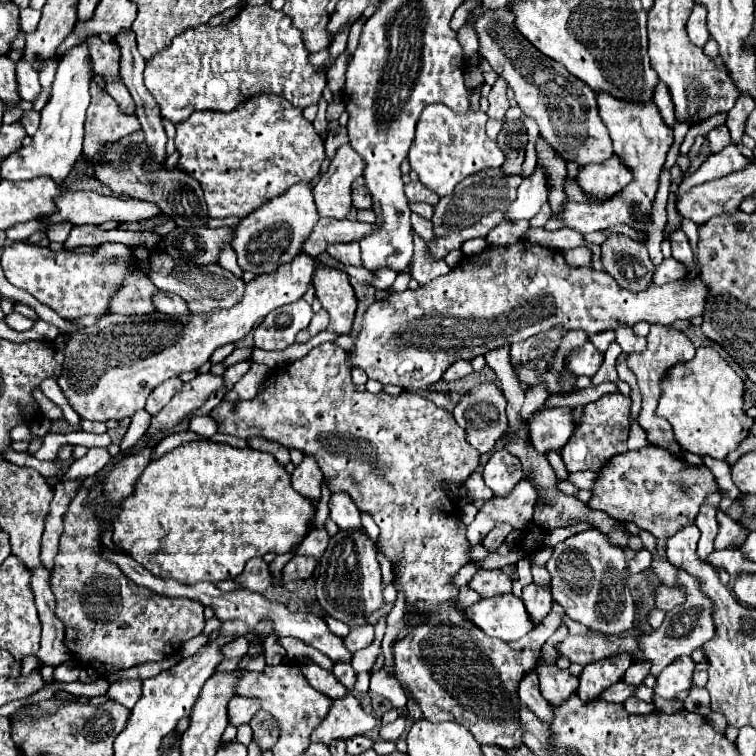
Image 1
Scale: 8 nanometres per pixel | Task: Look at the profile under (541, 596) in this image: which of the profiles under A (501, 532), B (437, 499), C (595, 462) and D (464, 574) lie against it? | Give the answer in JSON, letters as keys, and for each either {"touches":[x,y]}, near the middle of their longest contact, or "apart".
{"A":"apart","B":{"touches":[545,616]},"C":"apart","D":"apart"}

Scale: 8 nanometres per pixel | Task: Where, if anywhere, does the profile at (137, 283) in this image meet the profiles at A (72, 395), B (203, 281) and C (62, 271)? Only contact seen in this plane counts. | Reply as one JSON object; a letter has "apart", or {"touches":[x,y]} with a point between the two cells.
{"A":{"touches":[131,314]},"B":{"touches":[152,282]},"C":{"touches":[120,289]}}

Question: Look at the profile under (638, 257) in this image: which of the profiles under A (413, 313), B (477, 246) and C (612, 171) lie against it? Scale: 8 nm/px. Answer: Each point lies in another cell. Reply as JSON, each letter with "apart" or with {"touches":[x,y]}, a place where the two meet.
{"A":{"touches":[622,287]},"B":"apart","C":"apart"}

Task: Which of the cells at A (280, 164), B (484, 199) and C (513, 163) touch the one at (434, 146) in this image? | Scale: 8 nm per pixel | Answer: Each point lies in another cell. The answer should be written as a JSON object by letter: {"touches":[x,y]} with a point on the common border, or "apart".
{"A":"apart","B":{"touches":[453,188]},"C":{"touches":[501,151]}}

